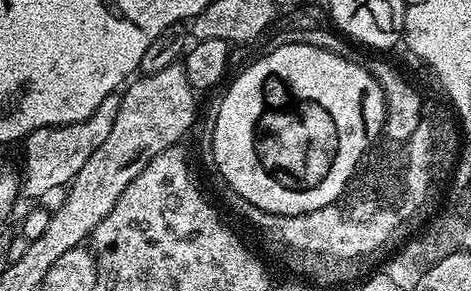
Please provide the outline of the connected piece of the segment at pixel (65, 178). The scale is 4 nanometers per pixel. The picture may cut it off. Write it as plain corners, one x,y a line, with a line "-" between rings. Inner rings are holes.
118,92
110,93
105,99
101,99
101,107
89,115
89,119
81,119
77,123
68,125
55,125
33,131
22,142
23,148
23,173
21,172
21,189
24,194
31,197
43,197
54,189
62,190
70,185
71,181
85,167
89,155
105,143
109,130
117,119
119,110

